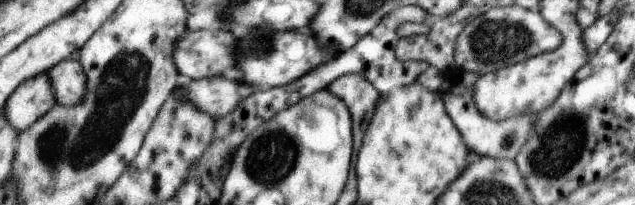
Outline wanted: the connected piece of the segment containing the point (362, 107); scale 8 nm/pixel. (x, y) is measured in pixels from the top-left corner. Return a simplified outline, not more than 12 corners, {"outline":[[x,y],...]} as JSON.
{"outline":[[342,76],[327,88],[352,112],[354,156],[373,120],[379,91],[365,76]]}

